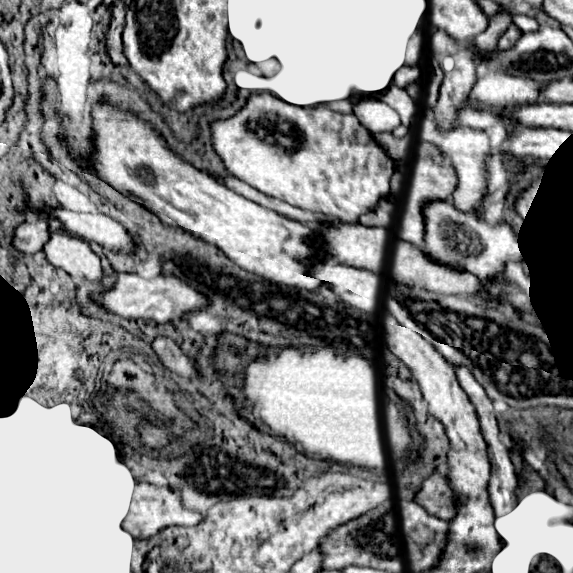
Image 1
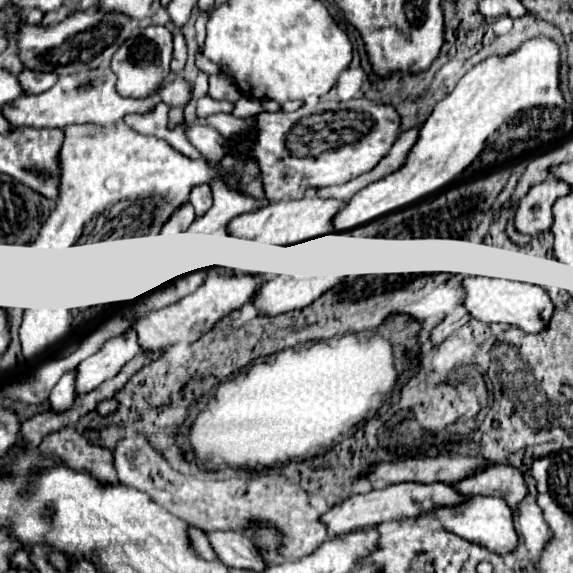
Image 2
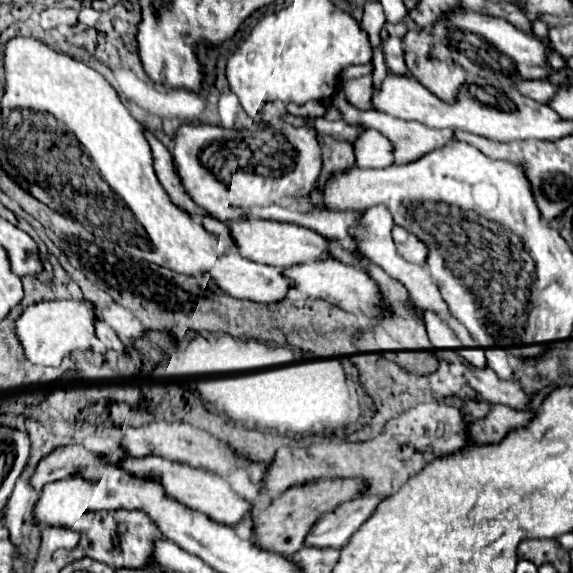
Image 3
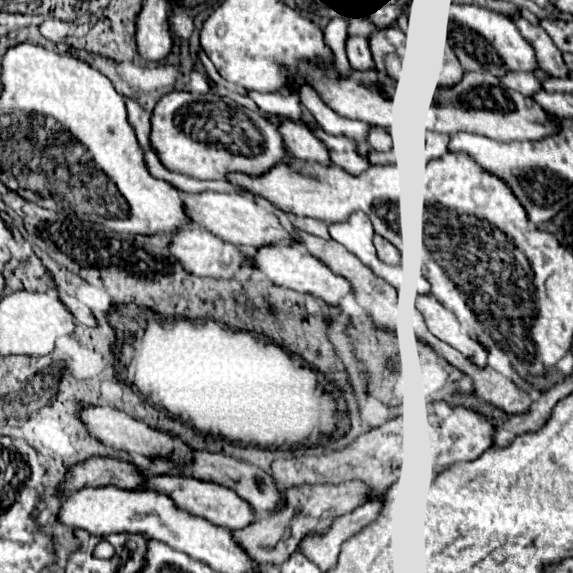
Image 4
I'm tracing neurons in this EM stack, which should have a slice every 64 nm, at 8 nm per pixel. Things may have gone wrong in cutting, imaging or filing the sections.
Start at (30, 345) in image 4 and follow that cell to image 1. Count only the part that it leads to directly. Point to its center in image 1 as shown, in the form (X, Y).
(164, 298)

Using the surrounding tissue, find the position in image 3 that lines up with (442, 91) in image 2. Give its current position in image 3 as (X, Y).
(134, 107)

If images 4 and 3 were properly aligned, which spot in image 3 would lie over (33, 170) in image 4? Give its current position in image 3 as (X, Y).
(38, 174)

